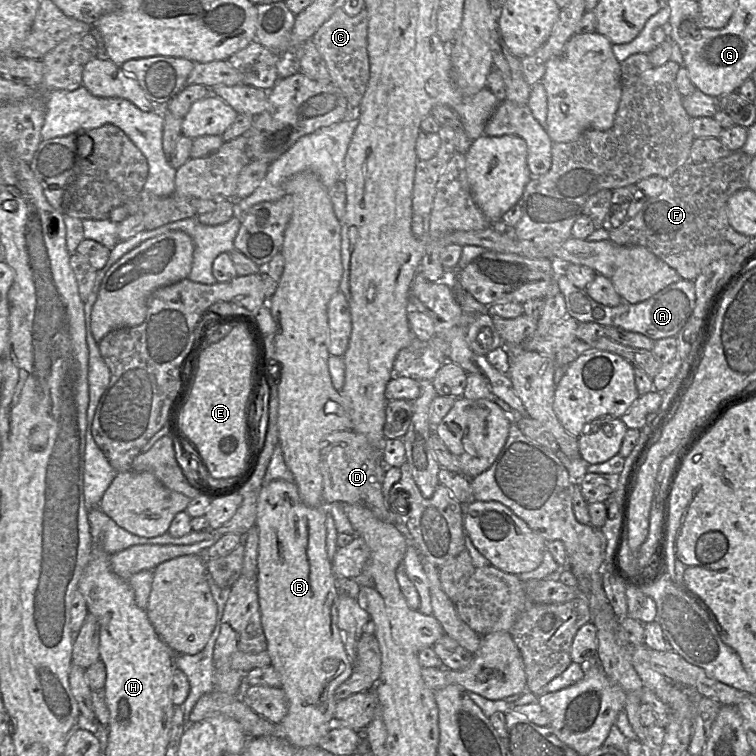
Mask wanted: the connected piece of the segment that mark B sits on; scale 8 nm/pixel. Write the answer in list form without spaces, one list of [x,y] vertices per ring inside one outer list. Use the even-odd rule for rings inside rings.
[[[273,480],[263,485],[257,500],[256,522],[258,529],[258,604],[261,625],[267,641],[271,666],[281,679],[288,711],[280,722],[286,739],[297,747],[318,747],[320,739],[330,730],[337,700],[336,689],[352,675],[354,665],[345,651],[338,628],[338,599],[336,576],[326,549],[327,508],[305,505],[295,481]]]

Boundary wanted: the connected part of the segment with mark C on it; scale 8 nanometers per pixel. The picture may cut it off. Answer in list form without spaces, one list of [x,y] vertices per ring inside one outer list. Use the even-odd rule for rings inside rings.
[[[365,7],[353,17],[338,8],[311,39],[326,63],[331,82],[341,89],[350,108],[360,107],[369,80],[367,32],[368,12]]]

